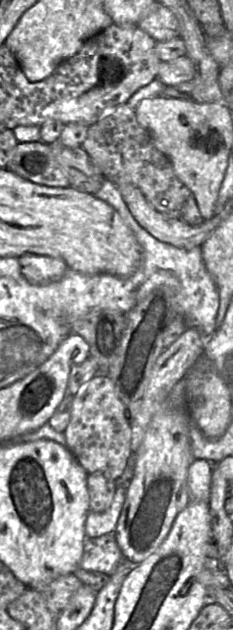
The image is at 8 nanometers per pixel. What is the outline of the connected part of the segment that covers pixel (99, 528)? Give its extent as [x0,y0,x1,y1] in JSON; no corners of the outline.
[85,478,127,539]

